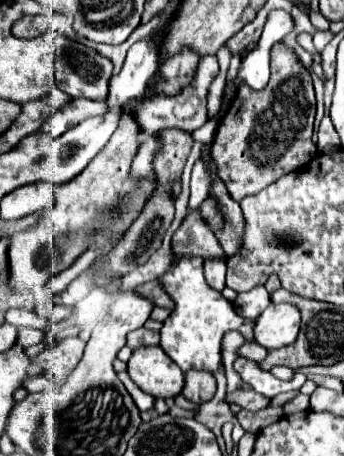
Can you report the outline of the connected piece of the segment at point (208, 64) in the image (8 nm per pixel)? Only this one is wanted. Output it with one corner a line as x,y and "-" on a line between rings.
204,57
200,61
200,69
196,71
196,81
192,81
192,85
188,85
188,89
184,89
184,93
178,93
176,97
148,97
148,99
134,99
130,101
124,111
132,111
140,129
142,129
142,137
152,135
156,131
168,129
168,127
176,127
176,129
184,129
184,131
194,131
198,127
202,127
208,121
208,109
206,109
206,95
208,95
208,87
210,83
216,79
218,75
218,59
216,57

